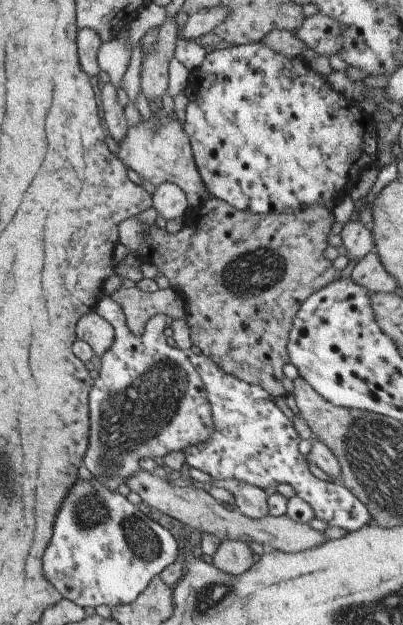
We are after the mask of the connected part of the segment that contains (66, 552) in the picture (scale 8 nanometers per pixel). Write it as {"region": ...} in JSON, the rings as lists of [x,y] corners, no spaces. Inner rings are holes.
{"region":[[[77,479],[77,483],[65,495],[63,507],[59,507],[53,537],[43,555],[43,577],[63,598],[79,607],[107,605],[114,608],[135,601],[147,589],[151,579],[175,563],[179,555],[181,543],[178,537],[141,513],[139,508],[121,493],[107,489],[99,481]]]}

